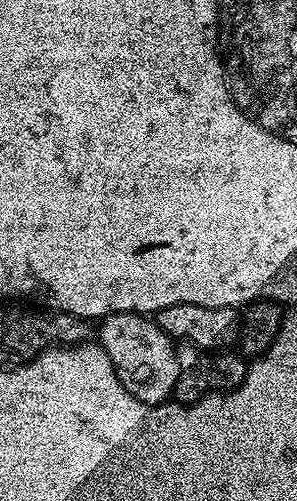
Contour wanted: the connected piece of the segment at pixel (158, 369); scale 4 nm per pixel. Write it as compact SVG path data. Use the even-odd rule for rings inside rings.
M112 312L100 321L99 327L101 327L101 337L99 337L101 349L111 358L117 377L123 382L125 389L144 404L166 403L182 379L181 364L177 361L178 345L173 337L161 329L156 319L140 312Z

